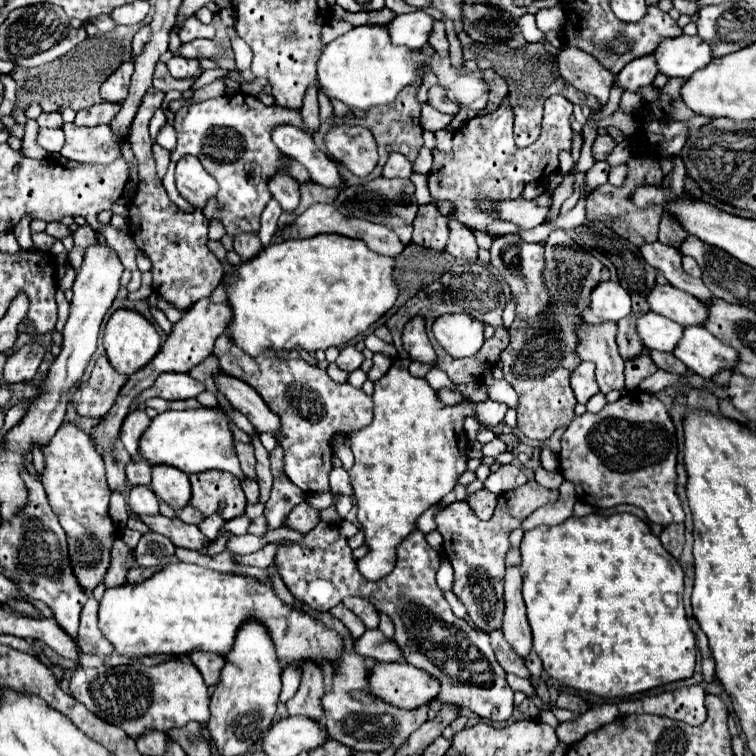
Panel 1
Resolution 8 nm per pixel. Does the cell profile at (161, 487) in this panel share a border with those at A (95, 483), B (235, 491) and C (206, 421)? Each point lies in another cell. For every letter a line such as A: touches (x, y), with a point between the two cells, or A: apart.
A: apart
B: touches (190, 489)
C: touches (172, 466)

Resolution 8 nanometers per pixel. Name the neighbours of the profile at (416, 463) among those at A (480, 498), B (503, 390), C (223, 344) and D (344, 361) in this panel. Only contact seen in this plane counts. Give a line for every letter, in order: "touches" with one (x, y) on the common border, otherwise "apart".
A: apart
B: touches (500, 402)
C: touches (371, 420)
D: apart

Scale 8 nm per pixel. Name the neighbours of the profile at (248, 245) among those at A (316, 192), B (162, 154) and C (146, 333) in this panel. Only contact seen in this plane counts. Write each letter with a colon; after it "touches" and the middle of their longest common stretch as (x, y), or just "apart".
A: apart
B: apart
C: apart

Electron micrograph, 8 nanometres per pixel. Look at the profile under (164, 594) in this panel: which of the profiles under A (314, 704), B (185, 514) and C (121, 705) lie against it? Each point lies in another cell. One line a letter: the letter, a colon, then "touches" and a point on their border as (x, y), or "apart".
A: touches (311, 663)
B: apart
C: touches (179, 657)

